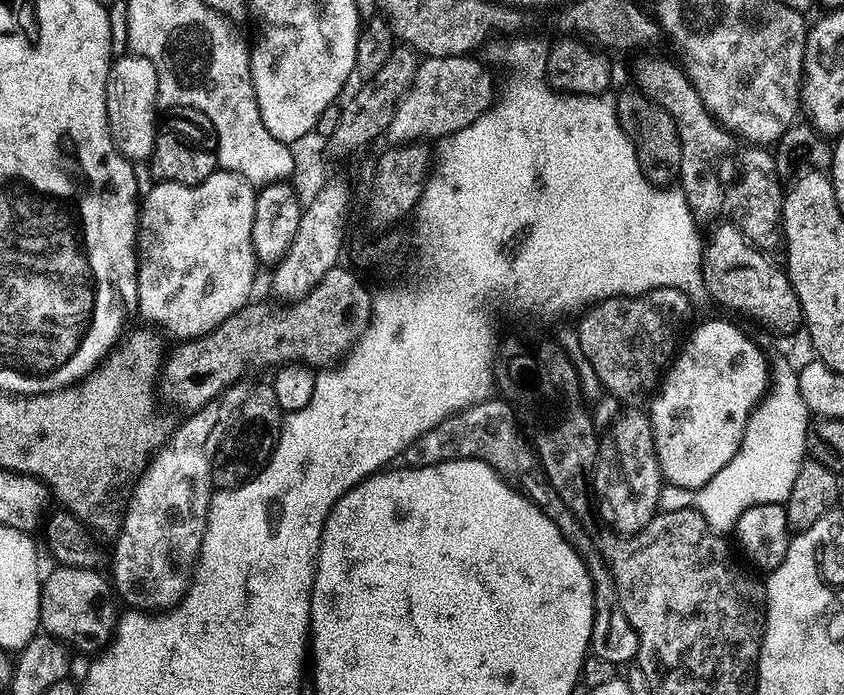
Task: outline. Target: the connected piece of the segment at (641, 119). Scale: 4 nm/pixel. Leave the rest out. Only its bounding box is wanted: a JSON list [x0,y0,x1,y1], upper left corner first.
[615,90,682,186]

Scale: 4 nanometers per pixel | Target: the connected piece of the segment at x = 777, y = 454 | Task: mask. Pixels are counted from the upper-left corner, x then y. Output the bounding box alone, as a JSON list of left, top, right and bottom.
[660,361,810,534]

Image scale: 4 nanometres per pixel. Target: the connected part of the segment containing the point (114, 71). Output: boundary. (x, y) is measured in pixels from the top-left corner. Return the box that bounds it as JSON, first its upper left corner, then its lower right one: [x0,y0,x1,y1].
[107,54,160,162]

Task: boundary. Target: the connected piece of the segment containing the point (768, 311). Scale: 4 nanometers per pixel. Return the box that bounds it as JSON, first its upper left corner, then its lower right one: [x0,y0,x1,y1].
[706,222,804,332]

